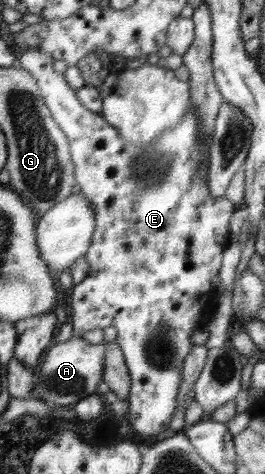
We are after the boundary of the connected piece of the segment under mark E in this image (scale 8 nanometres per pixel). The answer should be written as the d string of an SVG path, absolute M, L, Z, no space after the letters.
M26 49L24 53L20 53L22 56L19 58L18 67L24 68L30 72L37 81L40 93L42 94L43 100L45 101L46 107L50 110L52 119L58 124L58 127L62 129L66 139L69 143L70 155L72 162L74 162L74 179L77 185L80 186L80 193L88 199L92 211L94 211L94 232L91 238L91 243L87 253L83 256L90 267L91 274L76 284L73 291L72 301L72 323L73 323L73 335L83 337L86 331L92 329L104 329L105 327L116 327L117 338L116 341L120 345L126 364L129 370L129 377L131 378L131 385L129 389L129 410L128 410L128 421L129 425L132 425L134 431L141 434L143 438L162 433L168 428L172 418L176 411L176 401L178 401L178 391L180 391L180 385L183 381L183 368L184 365L178 365L178 359L185 359L187 355L182 353L190 353L194 343L192 342L192 333L196 329L202 329L202 327L208 326L210 321L210 315L216 312L219 305L219 291L213 288L214 279L219 275L223 252L225 250L226 242L228 241L229 222L231 221L231 215L234 213L236 207L232 202L228 202L224 197L212 197L208 192L208 165L210 165L210 146L204 144L204 140L200 142L200 134L198 133L198 116L196 116L196 110L192 103L188 104L184 116L180 118L180 122L168 130L164 130L158 138L154 138L152 142L144 144L142 147L138 147L138 144L130 144L130 142L123 142L120 138L120 132L114 126L108 124L98 112L92 112L80 103L78 97L76 97L76 90L74 87L68 85L64 79L64 74L54 71L55 60L48 55L48 53L42 53L40 49Z

